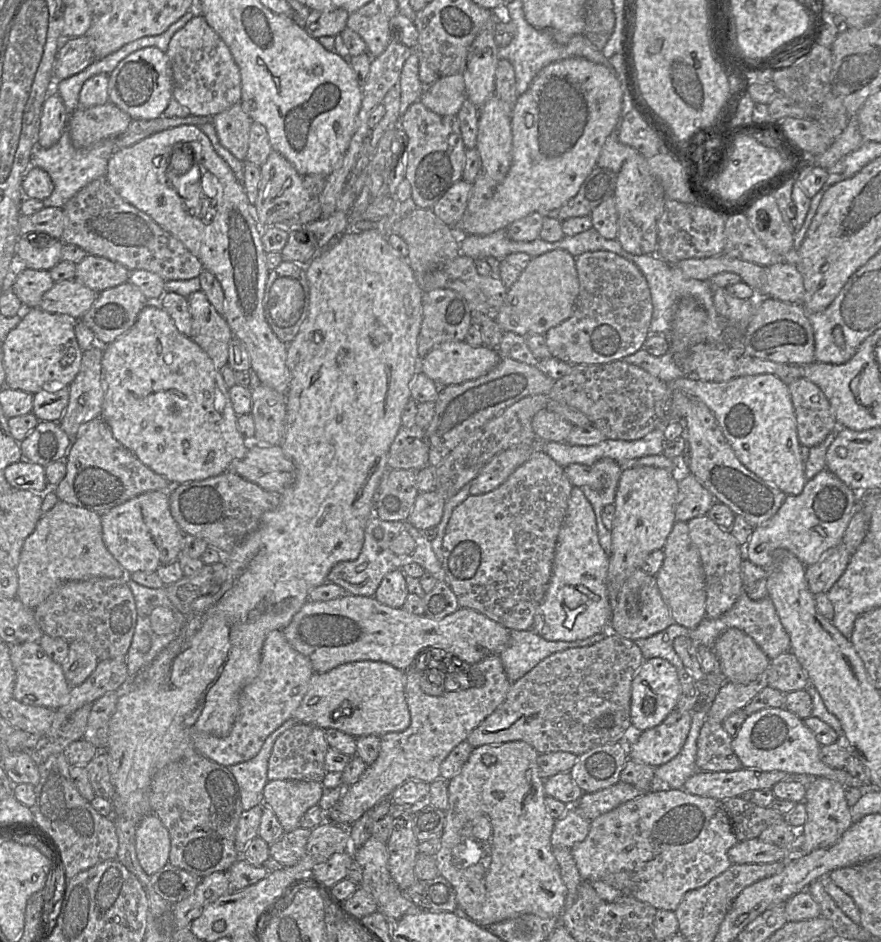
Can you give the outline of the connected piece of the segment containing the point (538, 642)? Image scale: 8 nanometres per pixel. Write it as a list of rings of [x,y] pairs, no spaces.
[[[533,629],[510,630],[510,642],[499,656],[509,681],[514,683],[548,656],[569,648],[590,646],[609,634],[610,630],[606,629],[582,640],[550,641]]]

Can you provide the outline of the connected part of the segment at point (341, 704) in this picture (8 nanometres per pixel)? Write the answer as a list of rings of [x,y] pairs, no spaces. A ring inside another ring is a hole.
[[[372,660],[345,663],[324,673],[315,672],[308,691],[292,718],[299,723],[314,725],[323,730],[334,728],[354,738],[367,735],[381,737],[389,732],[404,731],[411,722],[405,696],[405,673],[389,663]]]

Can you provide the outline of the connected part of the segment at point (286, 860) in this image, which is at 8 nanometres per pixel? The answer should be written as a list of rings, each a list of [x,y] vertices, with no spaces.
[[[297,827],[285,832],[281,838],[269,845],[271,863],[280,867],[292,867],[305,855],[311,830]]]

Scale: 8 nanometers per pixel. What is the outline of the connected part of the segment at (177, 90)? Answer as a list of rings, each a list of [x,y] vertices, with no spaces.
[[[202,15],[194,16],[174,33],[166,55],[171,67],[172,95],[191,115],[214,117],[240,103],[239,68],[228,46]]]

